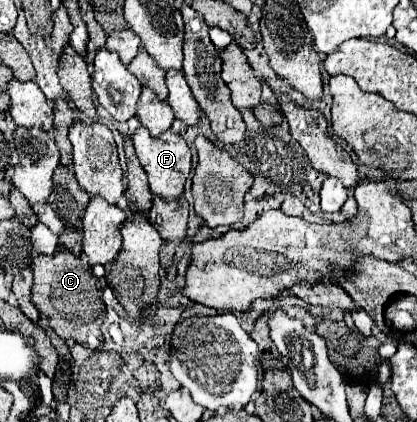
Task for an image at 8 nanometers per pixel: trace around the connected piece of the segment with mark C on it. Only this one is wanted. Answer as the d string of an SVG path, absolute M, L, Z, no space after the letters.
M62 249L54 255L40 255L30 265L34 273L32 285L32 303L38 311L48 317L50 327L62 339L74 339L76 343L96 349L104 343L102 335L102 321L104 317L78 317L78 313L106 313L106 305L102 301L102 289L98 279L92 275L92 267L82 259L72 255L70 251Z

